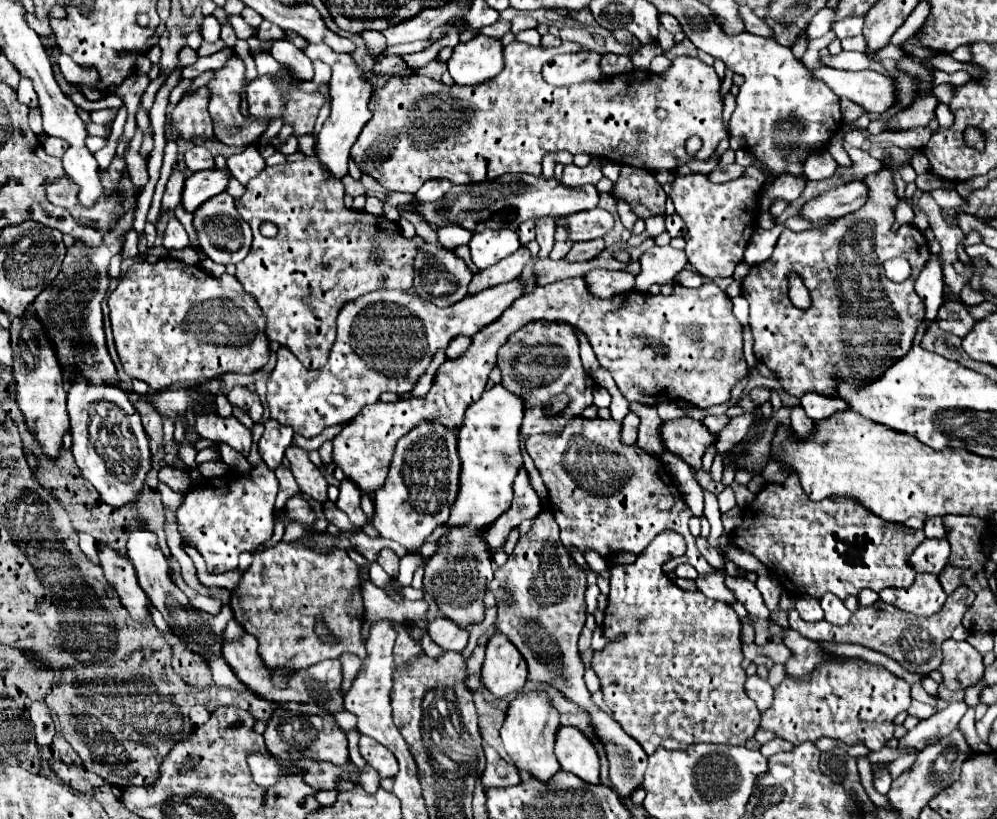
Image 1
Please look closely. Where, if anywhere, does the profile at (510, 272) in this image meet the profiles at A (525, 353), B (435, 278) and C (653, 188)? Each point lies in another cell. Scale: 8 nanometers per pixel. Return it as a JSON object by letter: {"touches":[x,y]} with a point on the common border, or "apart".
{"A":"apart","B":{"touches":[468,284]},"C":"apart"}

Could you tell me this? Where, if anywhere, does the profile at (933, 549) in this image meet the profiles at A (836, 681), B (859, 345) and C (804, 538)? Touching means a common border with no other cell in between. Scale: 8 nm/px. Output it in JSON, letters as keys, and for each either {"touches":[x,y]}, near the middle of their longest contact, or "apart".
{"A":"apart","B":"apart","C":{"touches":[911,555]}}

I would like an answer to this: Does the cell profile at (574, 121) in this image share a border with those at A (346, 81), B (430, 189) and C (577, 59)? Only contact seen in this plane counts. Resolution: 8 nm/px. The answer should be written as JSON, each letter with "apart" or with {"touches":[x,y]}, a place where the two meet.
{"A":{"touches":[365,125]},"B":{"touches":[434,178]},"C":{"touches":[564,85]}}

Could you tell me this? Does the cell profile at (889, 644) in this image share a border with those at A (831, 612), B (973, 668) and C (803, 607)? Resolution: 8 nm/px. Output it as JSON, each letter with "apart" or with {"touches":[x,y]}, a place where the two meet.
{"A":{"touches":[838,624]},"B":{"touches":[942,652]},"C":{"touches":[803,618]}}

